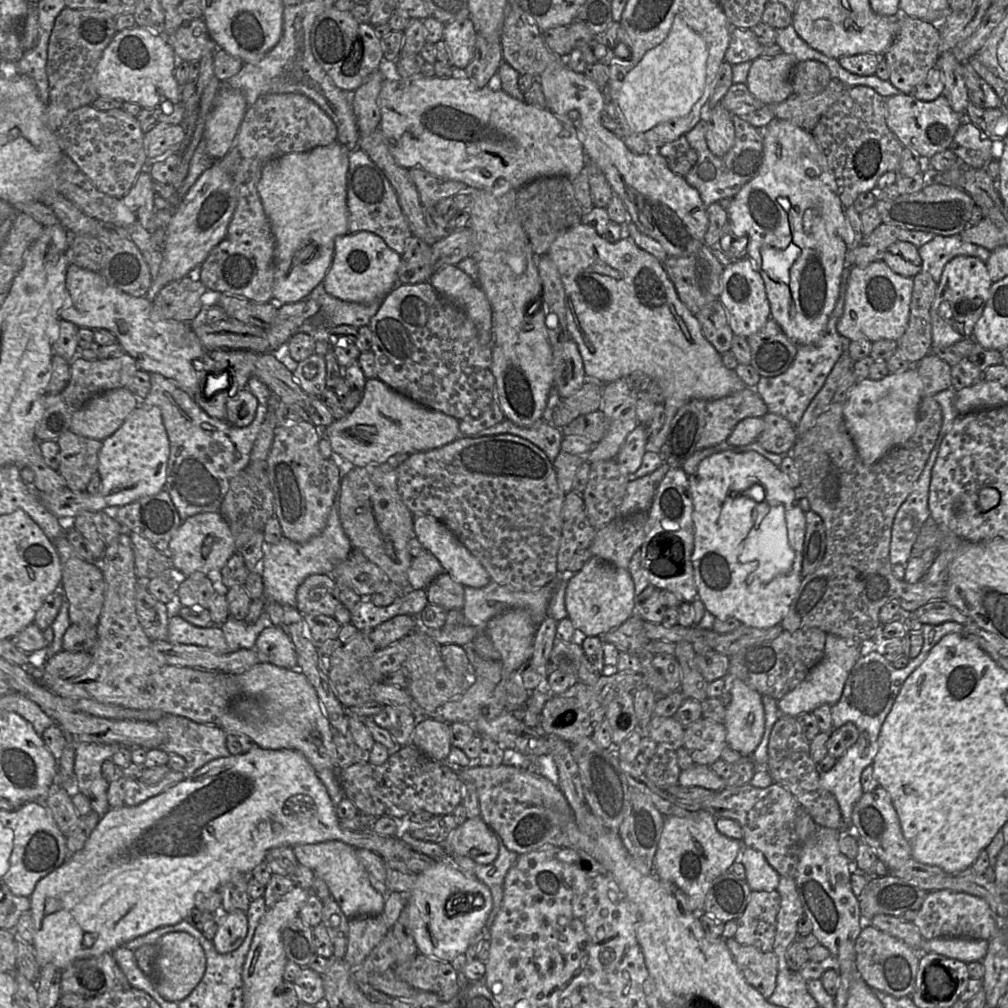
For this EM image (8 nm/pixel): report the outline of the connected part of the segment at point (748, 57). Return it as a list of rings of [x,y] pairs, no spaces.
[[[732,27],[724,60],[730,65],[752,62],[760,57],[762,49],[763,46],[759,44],[751,29]]]

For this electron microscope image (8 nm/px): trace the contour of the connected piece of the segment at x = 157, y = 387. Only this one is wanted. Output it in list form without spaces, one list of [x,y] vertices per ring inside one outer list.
[[[150,373],[150,383],[150,391],[140,400],[140,404],[157,406],[161,410],[170,447],[164,491],[169,494],[180,521],[199,513],[219,512],[231,479],[249,463],[251,449],[265,419],[272,392],[257,377],[249,378],[246,389],[257,399],[257,409],[248,426],[237,428],[209,416],[186,392],[163,375]]]

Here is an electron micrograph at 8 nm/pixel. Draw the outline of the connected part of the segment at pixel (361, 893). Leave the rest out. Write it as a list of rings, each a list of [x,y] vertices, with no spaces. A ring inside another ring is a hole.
[[[339,841],[301,844],[293,846],[292,849],[299,864],[308,867],[314,876],[325,881],[330,895],[347,918],[382,914],[386,895],[380,894],[371,886],[363,866],[357,859],[356,849]]]

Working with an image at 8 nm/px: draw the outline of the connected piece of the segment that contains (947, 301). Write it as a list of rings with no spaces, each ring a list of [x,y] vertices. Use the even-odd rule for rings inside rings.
[[[959,255],[945,265],[930,309],[932,348],[943,348],[973,338],[973,327],[989,298],[991,284],[986,263],[977,257]]]

